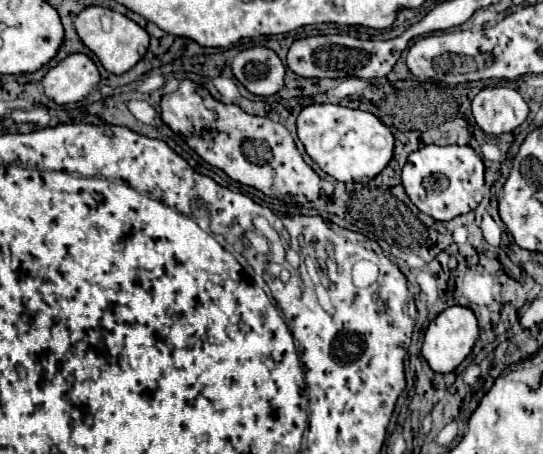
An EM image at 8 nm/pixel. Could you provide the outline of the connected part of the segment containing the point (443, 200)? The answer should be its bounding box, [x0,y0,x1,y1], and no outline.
[403,145,483,221]

